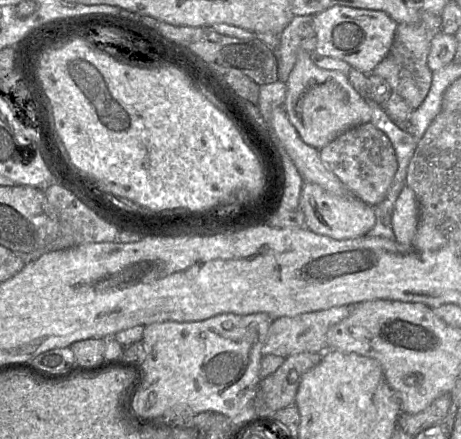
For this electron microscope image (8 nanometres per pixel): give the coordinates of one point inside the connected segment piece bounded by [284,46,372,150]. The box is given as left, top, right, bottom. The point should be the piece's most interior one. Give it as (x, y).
(321, 104)

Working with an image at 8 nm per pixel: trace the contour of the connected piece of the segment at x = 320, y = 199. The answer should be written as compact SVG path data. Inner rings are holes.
M304 182L297 210L305 215L305 226L316 234L336 240L358 238L366 235L375 225L374 208L353 194L337 196L315 183Z

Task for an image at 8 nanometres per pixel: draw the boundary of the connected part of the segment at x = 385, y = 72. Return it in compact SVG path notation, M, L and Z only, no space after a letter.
M420 9L419 23L398 24L389 53L371 72L384 78L389 83L392 92L399 94L413 110L422 104L429 93L432 83L432 71L428 67L427 59L431 41L440 31L441 15L434 15Z

